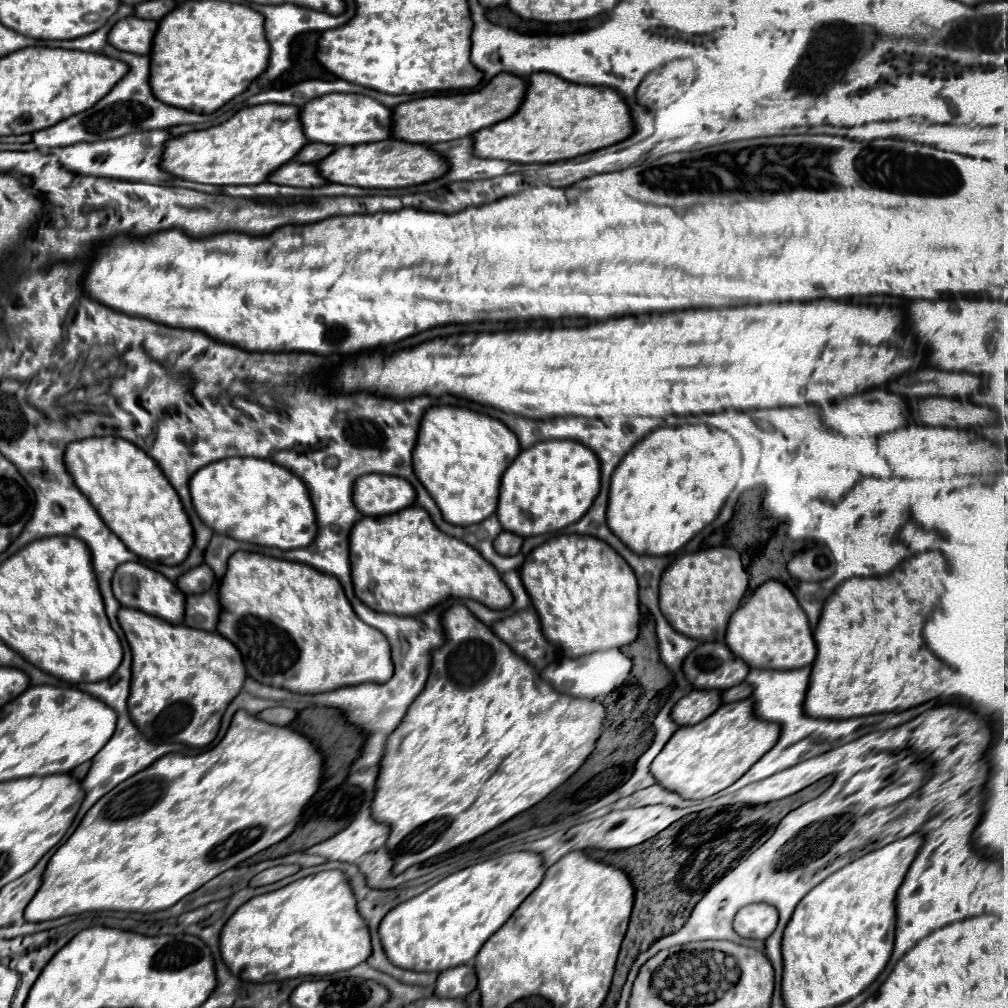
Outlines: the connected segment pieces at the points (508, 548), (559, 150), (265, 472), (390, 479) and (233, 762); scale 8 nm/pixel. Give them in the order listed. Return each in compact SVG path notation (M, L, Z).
M502 531L494 541L494 549L500 555L516 555L520 547L522 547L522 537L518 537L516 533L508 533L508 531Z
M534 73L528 77L528 91L522 107L506 121L486 127L474 135L474 155L484 159L504 159L512 163L556 163L616 145L628 139L632 133L634 121L630 115L630 107L616 89L578 85L564 81L562 77L556 77L552 73Z
M230 457L202 467L190 481L190 495L200 519L216 533L264 547L296 549L316 539L318 525L306 483L268 459Z
M364 475L354 485L354 505L362 515L380 517L414 505L414 487L396 475Z
M236 711L234 717L232 717L228 733L224 735L224 739L216 747L206 749L198 755L180 755L180 753L164 755L164 757L160 757L160 761L156 761L148 769L132 775L128 781L122 781L116 789L112 789L112 793L106 793L100 801L96 801L96 805L86 813L82 823L70 835L70 839L64 845L60 845L56 849L56 853L50 857L48 867L44 871L42 887L38 889L34 899L28 903L28 907L24 911L24 919L32 921L32 923L38 923L38 921L58 919L58 917L64 917L64 915L78 915L78 913L84 913L84 911L140 911L140 913L152 913L152 911L168 909L174 903L178 903L182 897L186 897L188 893L202 887L212 877L220 875L222 871L232 869L240 861L244 861L244 859L268 849L270 845L286 839L296 829L296 825L300 823L302 809L306 807L306 803L318 791L320 779L322 779L322 757L320 757L320 751L314 747L314 743L308 741L308 737L292 731L290 727L278 727L278 725L264 723L264 721L260 721L258 717L254 717L246 711Z

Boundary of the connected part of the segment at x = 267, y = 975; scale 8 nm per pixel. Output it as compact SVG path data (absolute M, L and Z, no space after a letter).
M334 869L246 901L224 925L220 951L234 975L246 971L246 981L268 983L352 969L370 957L372 943L346 875Z

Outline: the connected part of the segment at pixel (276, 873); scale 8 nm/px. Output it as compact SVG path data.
M276 865L276 867L270 867L262 873L258 873L256 877L252 877L250 881L250 887L260 887L260 885L270 885L274 881L280 881L292 873L296 873L300 867L298 865Z

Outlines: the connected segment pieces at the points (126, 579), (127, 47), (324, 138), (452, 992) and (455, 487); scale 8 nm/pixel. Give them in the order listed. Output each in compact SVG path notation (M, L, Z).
M130 561L130 563L120 565L114 573L112 589L114 589L114 597L124 607L134 607L134 609L140 609L144 613L152 613L152 615L156 615L168 623L182 623L184 621L184 599L186 599L186 595L180 593L180 589L176 589L176 583L172 583L162 573L150 569L144 563Z
M128 17L118 21L110 35L108 41L112 47L120 51L130 51L138 55L148 55L152 51L152 41L158 29L158 21L148 21L140 17Z
M330 93L318 97L316 101L308 101L302 107L300 121L304 125L304 133L310 141L320 141L328 145L360 145L360 143L376 143L384 139L392 139L392 109L384 107L372 97L366 95L346 95L346 93Z
M474 963L460 965L456 969L446 969L438 975L436 995L438 997L466 997L478 987L478 977L474 973Z
M434 405L426 411L420 425L418 443L414 449L414 471L418 479L422 481L422 485L428 489L428 493L432 495L432 499L438 503L444 515L444 521L452 525L468 527L468 525L488 519L496 511L500 479L518 453L520 453L518 437L502 421L488 417L484 413L472 411L468 407Z

